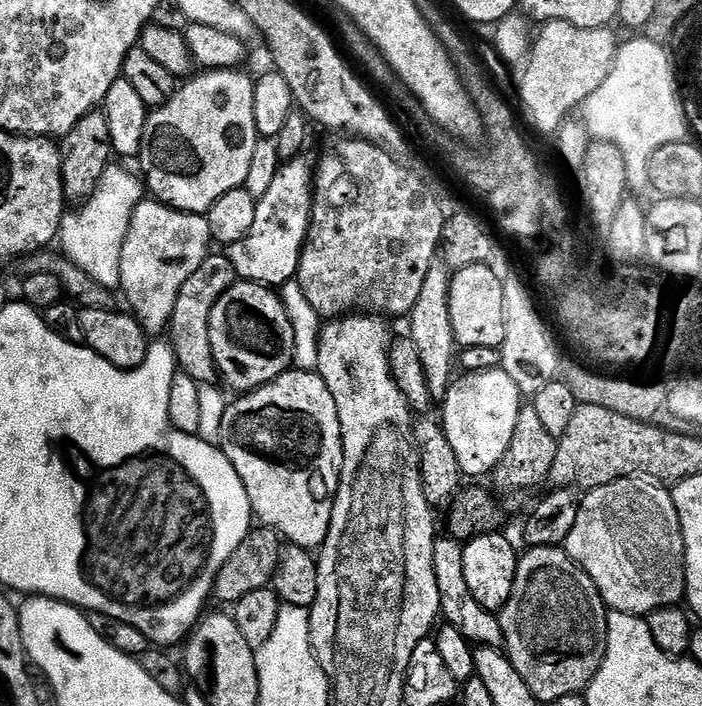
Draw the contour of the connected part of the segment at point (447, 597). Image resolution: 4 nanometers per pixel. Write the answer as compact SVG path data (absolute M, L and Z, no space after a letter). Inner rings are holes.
M441 535L434 546L434 578L438 578L440 616L448 619L445 620L447 627L459 630L473 646L503 649L504 631L500 625L500 617L482 607L474 594L470 594L470 585L466 582L464 544L450 535Z

